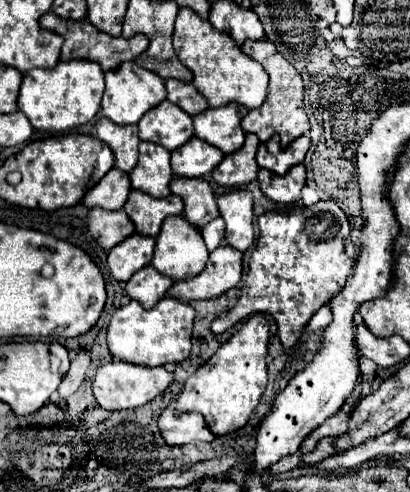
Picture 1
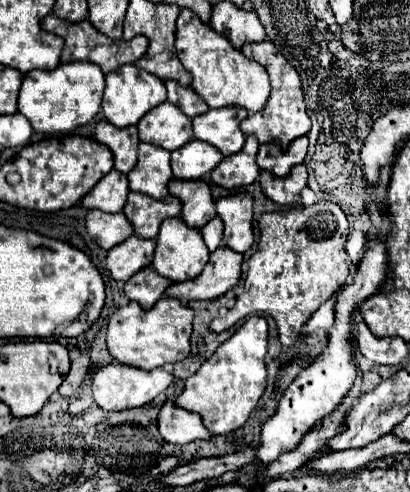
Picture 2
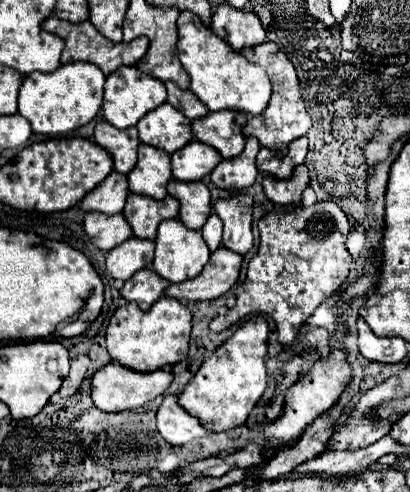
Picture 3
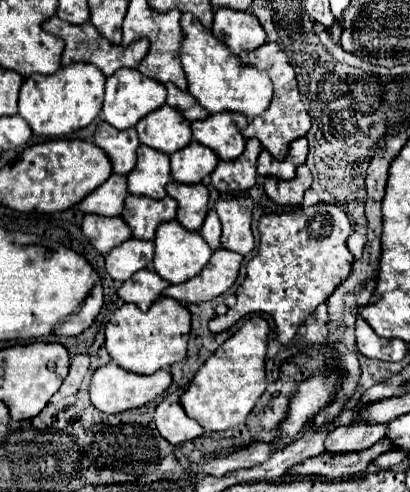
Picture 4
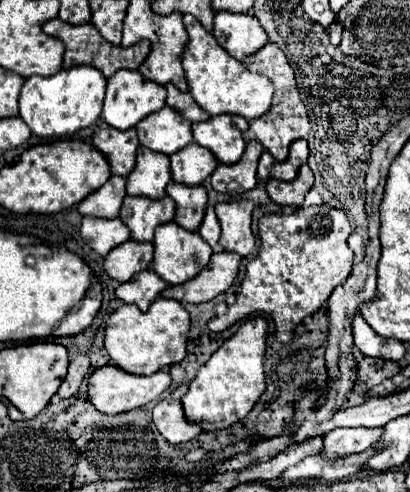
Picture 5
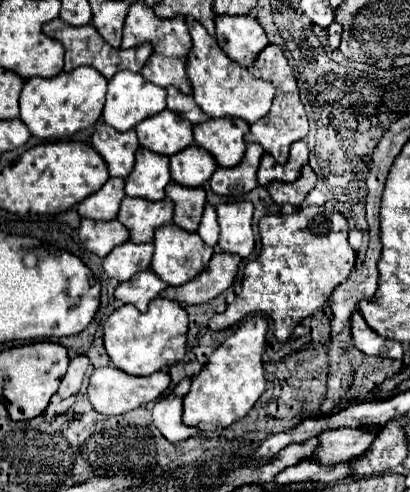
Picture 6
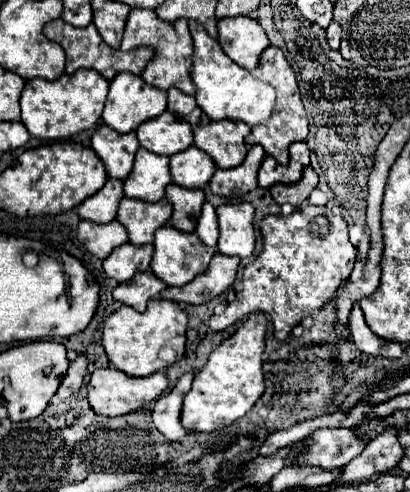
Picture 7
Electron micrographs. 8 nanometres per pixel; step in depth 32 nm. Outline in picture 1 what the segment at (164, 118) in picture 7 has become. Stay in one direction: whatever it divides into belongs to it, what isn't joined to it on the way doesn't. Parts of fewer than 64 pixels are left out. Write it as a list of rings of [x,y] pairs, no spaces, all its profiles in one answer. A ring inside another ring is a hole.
[[[164,100],[156,108],[152,108],[140,122],[140,140],[148,140],[164,146],[166,150],[176,150],[186,144],[194,136],[192,116],[180,112],[176,104]]]

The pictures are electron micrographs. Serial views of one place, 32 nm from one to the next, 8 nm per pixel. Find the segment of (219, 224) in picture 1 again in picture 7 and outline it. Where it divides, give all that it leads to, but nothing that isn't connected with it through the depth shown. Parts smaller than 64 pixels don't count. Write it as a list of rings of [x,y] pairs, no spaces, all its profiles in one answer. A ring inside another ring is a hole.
[[[210,202],[204,204],[200,220],[198,220],[198,228],[196,234],[200,236],[200,240],[208,246],[216,246],[218,240],[218,220],[216,220],[216,210]]]

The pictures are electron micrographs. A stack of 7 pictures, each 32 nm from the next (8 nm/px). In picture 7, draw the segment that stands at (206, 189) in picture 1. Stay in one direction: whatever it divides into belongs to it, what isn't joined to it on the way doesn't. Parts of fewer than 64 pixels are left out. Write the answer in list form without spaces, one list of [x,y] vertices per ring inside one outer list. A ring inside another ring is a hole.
[[[168,184],[166,198],[174,206],[174,214],[172,214],[170,224],[182,232],[196,230],[196,222],[200,218],[202,204],[204,204],[204,192],[180,188],[176,184]]]

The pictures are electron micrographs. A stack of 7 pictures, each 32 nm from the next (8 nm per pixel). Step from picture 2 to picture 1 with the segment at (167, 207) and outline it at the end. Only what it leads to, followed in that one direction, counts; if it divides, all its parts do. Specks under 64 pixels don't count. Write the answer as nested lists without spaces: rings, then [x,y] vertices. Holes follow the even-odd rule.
[[[132,190],[126,204],[124,204],[126,214],[136,226],[136,232],[142,236],[158,236],[160,224],[166,216],[182,214],[184,210],[184,200],[180,196],[172,194],[164,200],[156,200],[154,196],[144,196],[144,192]]]

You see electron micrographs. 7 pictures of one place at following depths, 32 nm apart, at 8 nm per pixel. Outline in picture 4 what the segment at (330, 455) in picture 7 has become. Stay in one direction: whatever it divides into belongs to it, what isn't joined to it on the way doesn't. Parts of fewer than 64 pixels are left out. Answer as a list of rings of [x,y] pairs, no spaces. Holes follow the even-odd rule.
[[[354,422],[350,426],[336,426],[326,438],[326,452],[358,452],[382,440],[386,432],[388,424]]]

